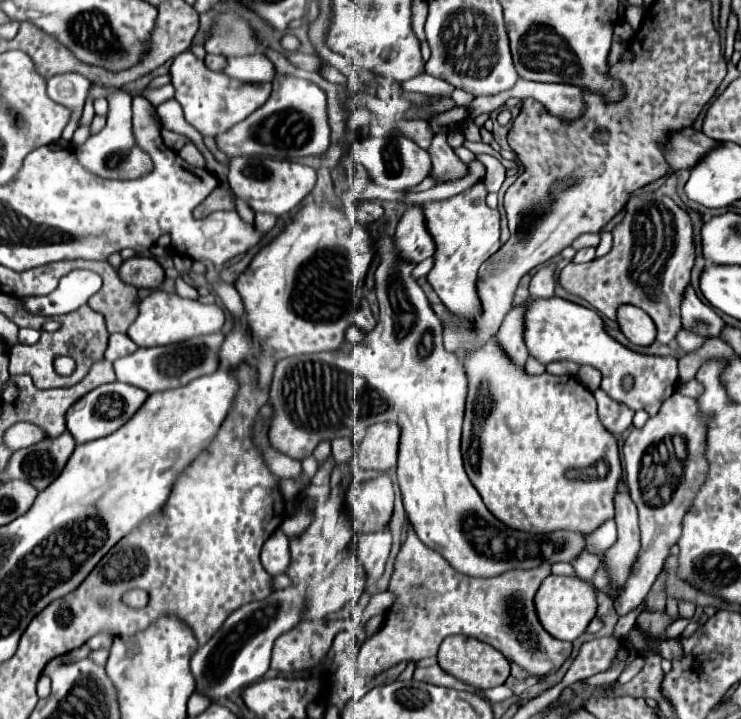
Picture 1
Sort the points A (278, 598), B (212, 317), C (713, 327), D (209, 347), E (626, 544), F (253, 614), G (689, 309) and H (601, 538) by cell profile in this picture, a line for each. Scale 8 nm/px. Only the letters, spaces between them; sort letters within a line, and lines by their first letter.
A F
B
C G
D
E
H

